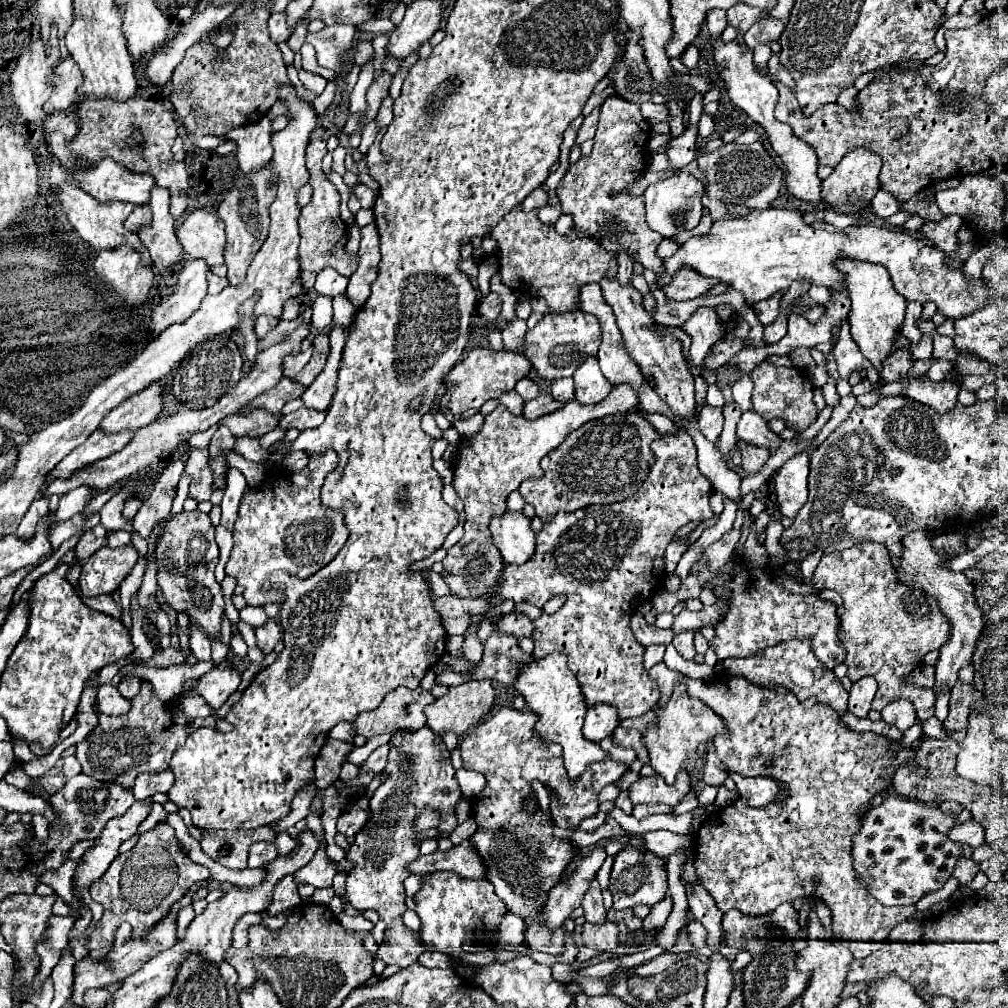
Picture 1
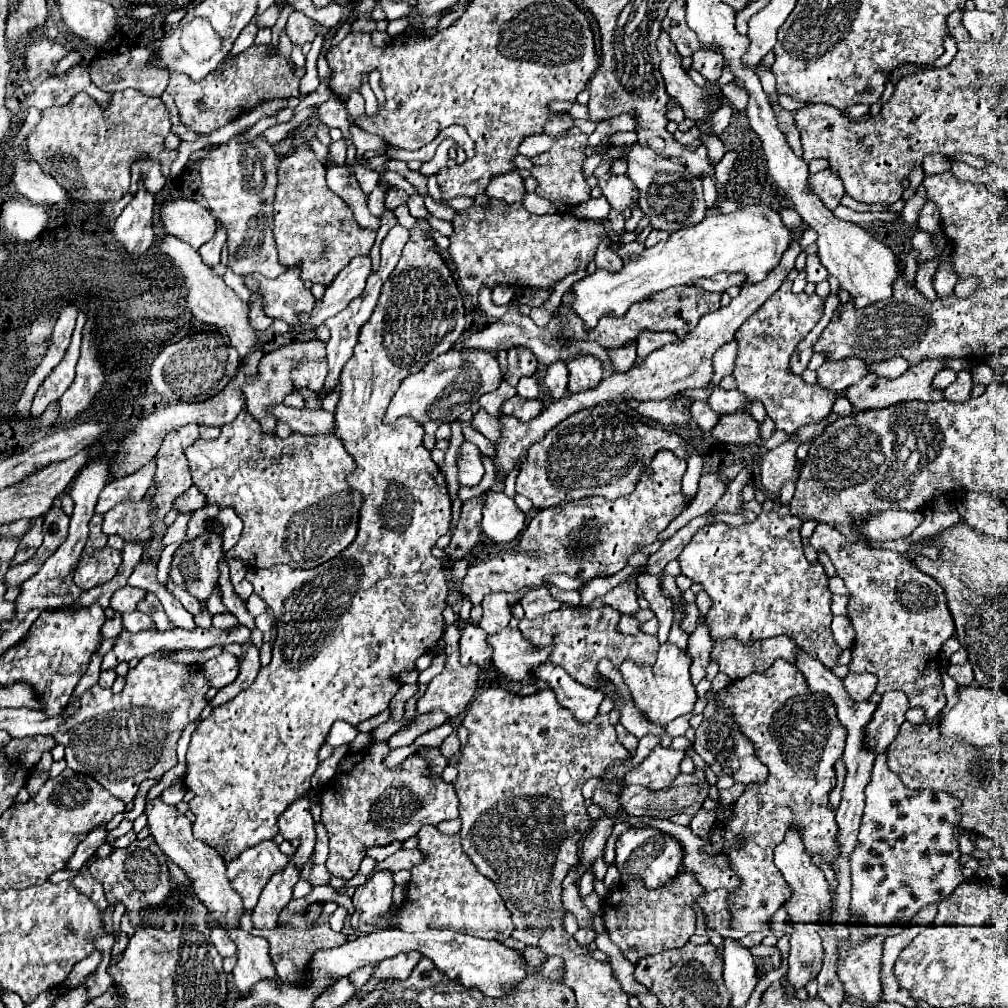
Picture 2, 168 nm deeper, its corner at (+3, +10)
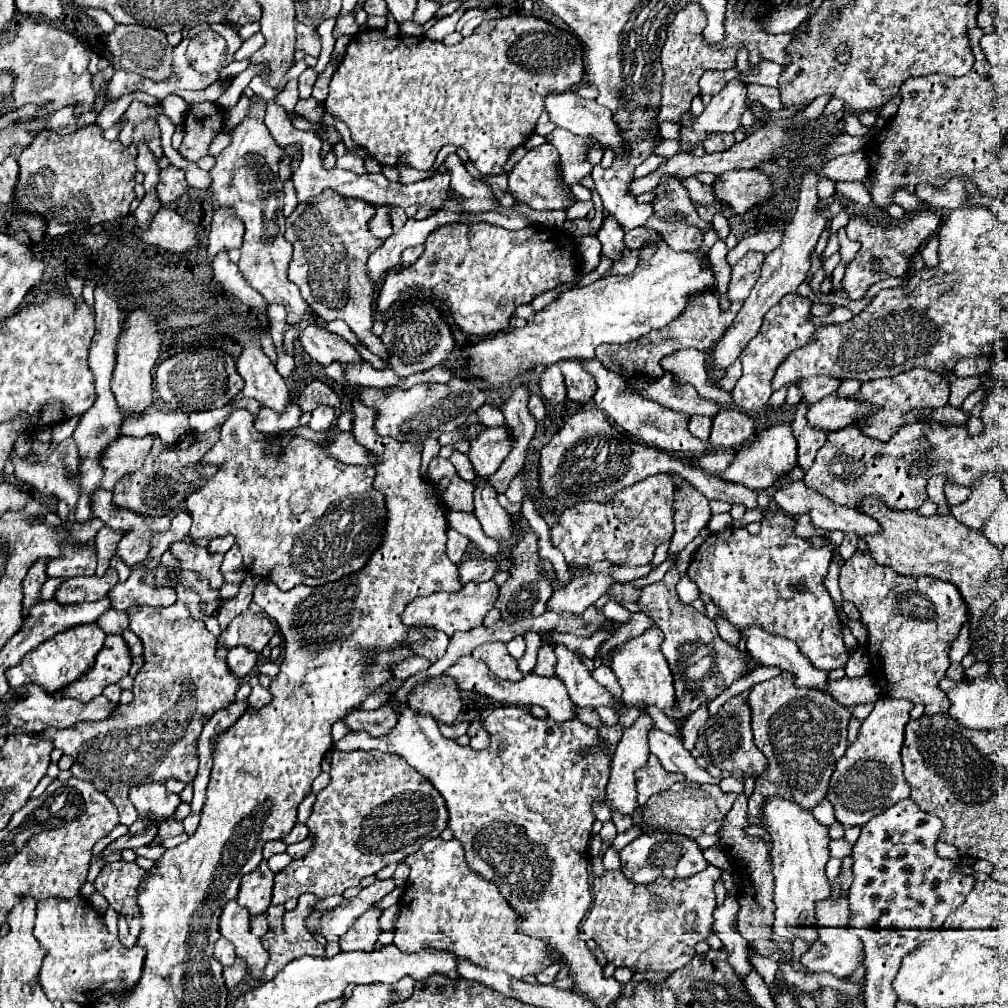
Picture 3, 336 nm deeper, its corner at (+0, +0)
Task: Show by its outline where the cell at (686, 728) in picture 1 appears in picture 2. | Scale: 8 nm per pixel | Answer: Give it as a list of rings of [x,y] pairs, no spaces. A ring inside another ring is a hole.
[[[662,644],[658,650],[658,658],[652,666],[638,666],[630,660],[626,660],[620,666],[622,678],[632,692],[636,708],[646,716],[646,720],[650,720],[652,724],[666,726],[676,716],[686,716],[694,712],[698,694],[690,678],[690,664],[692,664],[692,658],[684,650],[680,650],[674,644]]]

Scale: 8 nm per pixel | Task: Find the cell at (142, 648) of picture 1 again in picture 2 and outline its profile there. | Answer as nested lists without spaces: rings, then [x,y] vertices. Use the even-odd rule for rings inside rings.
[[[188,424],[178,432],[174,432],[172,436],[168,436],[156,454],[156,474],[154,474],[156,490],[152,494],[156,520],[164,520],[164,516],[172,510],[174,500],[192,484],[190,472],[186,468],[184,448],[194,444],[196,438],[198,426]]]

